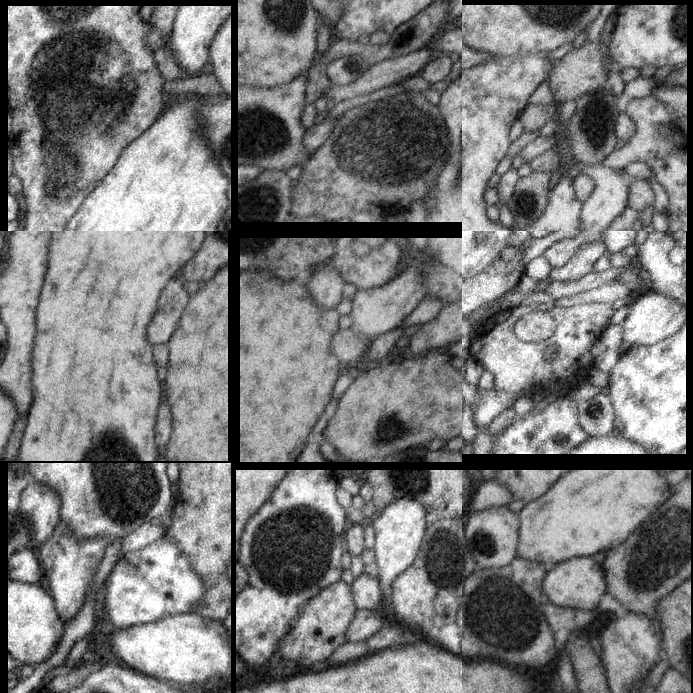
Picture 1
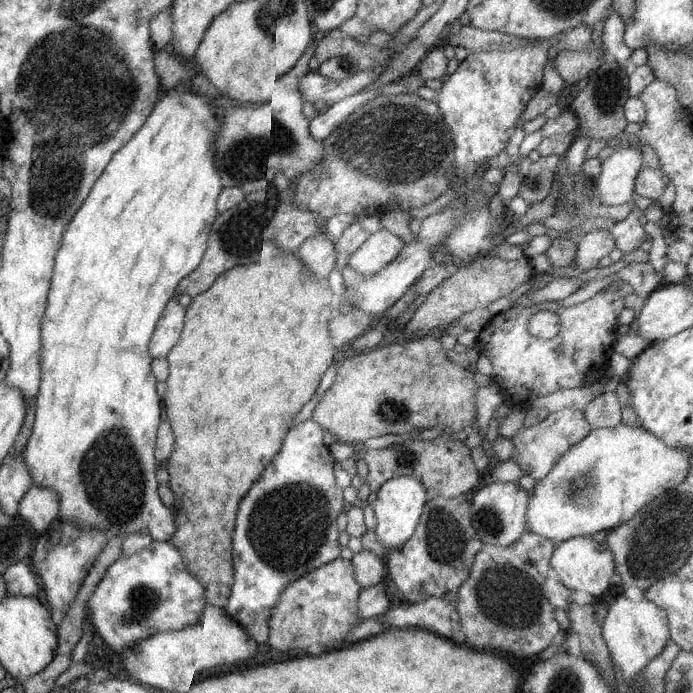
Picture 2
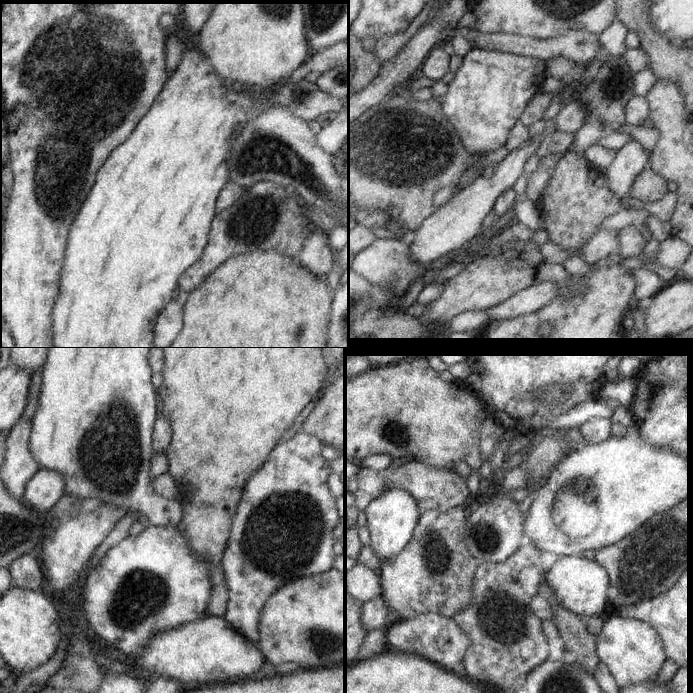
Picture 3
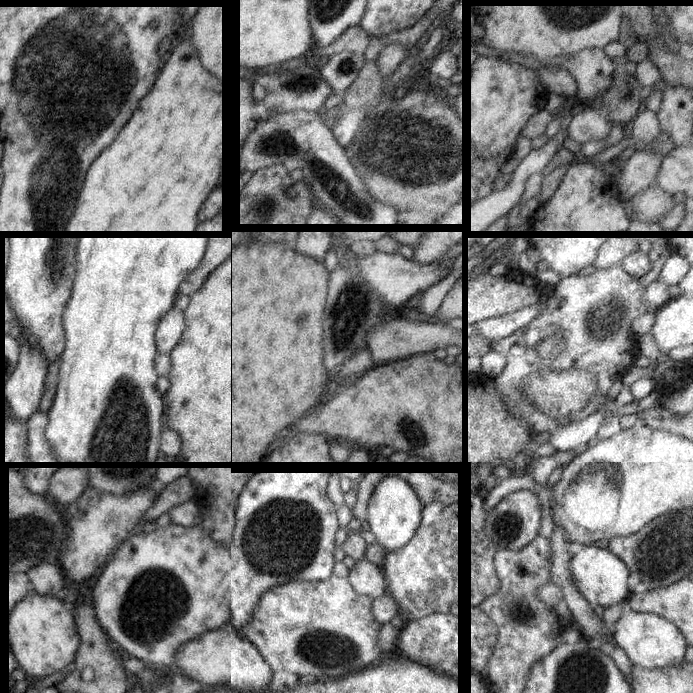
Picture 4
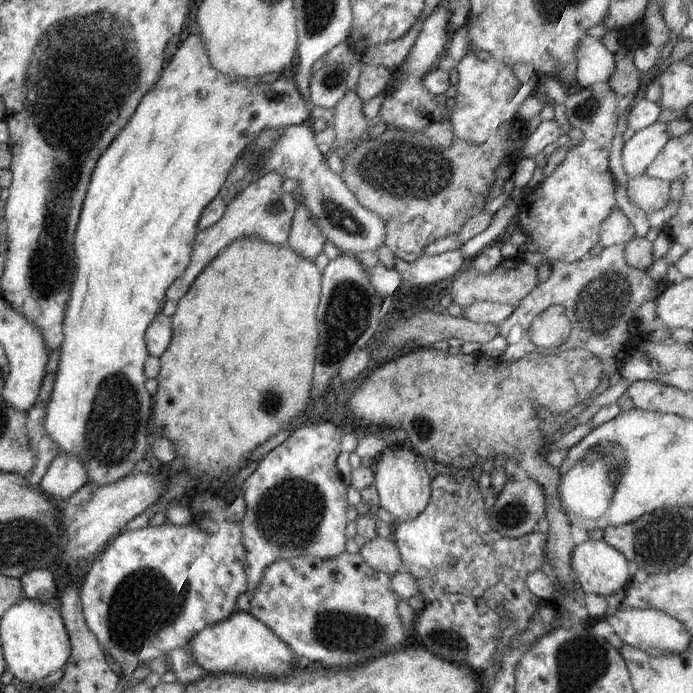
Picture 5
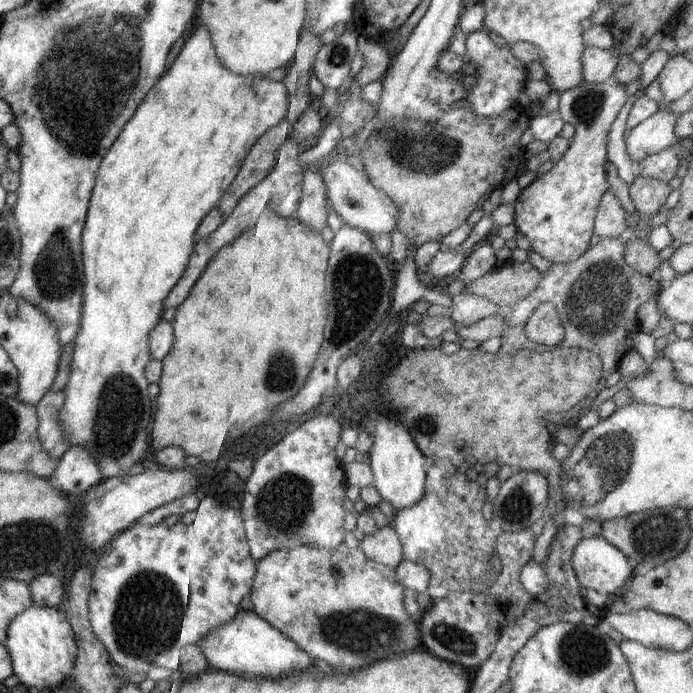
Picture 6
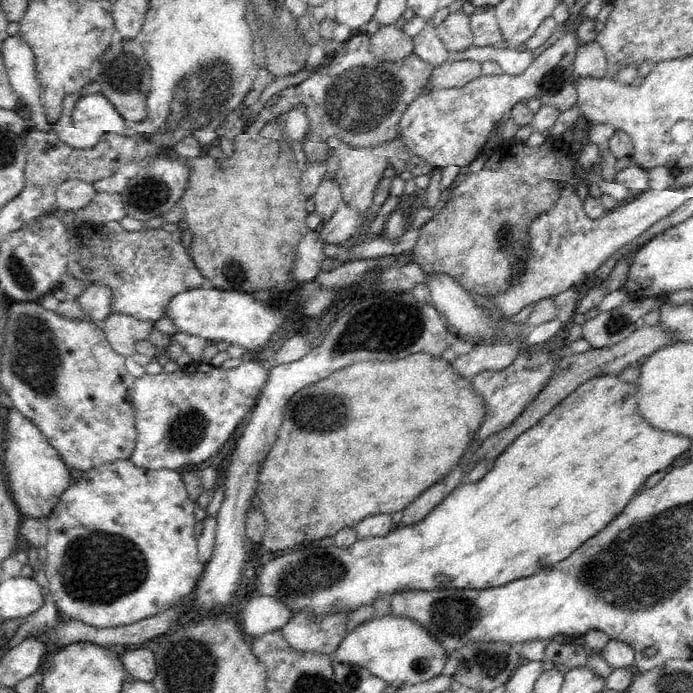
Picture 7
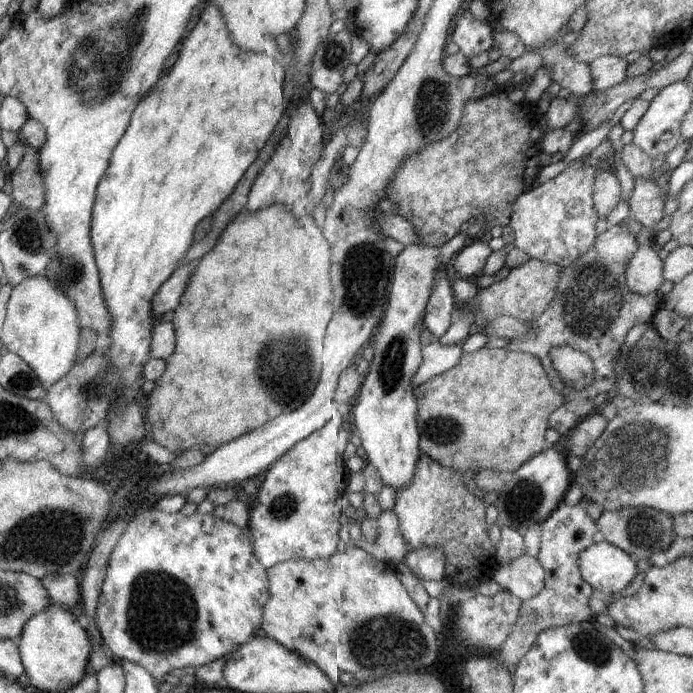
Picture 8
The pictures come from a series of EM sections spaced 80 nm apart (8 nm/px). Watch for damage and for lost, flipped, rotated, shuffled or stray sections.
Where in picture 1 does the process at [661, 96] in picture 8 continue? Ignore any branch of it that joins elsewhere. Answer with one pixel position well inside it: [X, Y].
[609, 201]

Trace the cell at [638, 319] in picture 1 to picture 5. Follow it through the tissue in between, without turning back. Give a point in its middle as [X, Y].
[688, 304]

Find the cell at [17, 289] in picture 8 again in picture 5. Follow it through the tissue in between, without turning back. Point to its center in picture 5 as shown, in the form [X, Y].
[26, 346]

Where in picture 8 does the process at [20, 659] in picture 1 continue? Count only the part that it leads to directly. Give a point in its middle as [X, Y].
[55, 648]

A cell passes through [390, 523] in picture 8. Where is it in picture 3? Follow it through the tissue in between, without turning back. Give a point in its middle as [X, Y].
[364, 584]

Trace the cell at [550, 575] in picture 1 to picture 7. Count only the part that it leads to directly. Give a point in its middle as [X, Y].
[95, 121]

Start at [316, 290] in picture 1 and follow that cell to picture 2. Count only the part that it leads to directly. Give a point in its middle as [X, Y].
[318, 252]

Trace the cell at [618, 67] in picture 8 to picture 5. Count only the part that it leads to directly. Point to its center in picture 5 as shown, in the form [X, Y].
[595, 63]

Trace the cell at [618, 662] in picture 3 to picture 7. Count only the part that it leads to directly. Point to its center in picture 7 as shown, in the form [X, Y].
[17, 58]

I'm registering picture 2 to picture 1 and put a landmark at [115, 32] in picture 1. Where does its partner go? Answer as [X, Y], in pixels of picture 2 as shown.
[105, 37]

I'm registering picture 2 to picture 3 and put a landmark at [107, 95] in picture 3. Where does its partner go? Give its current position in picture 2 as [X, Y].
[104, 103]

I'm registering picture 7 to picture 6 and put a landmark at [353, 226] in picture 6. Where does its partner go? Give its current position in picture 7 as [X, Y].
[443, 327]

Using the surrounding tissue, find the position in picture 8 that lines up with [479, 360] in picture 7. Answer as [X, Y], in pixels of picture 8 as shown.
[313, 197]

